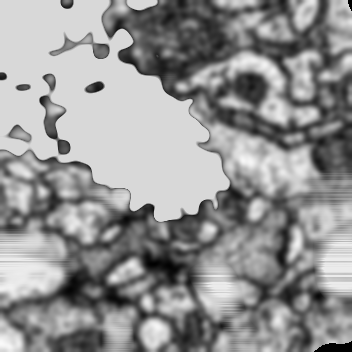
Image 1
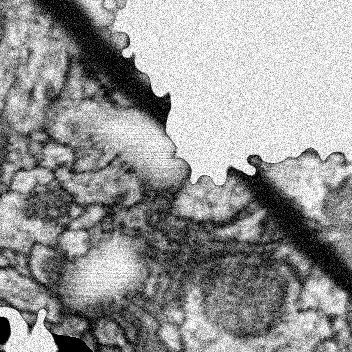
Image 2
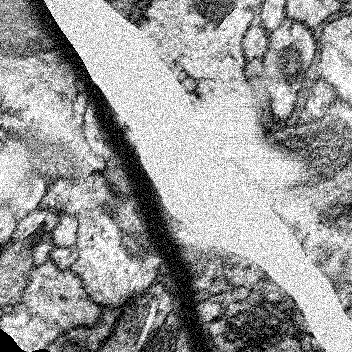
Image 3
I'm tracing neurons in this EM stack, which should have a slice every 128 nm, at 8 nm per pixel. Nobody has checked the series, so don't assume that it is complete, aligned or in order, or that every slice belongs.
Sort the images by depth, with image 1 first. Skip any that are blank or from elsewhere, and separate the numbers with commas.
1, 2, 3

